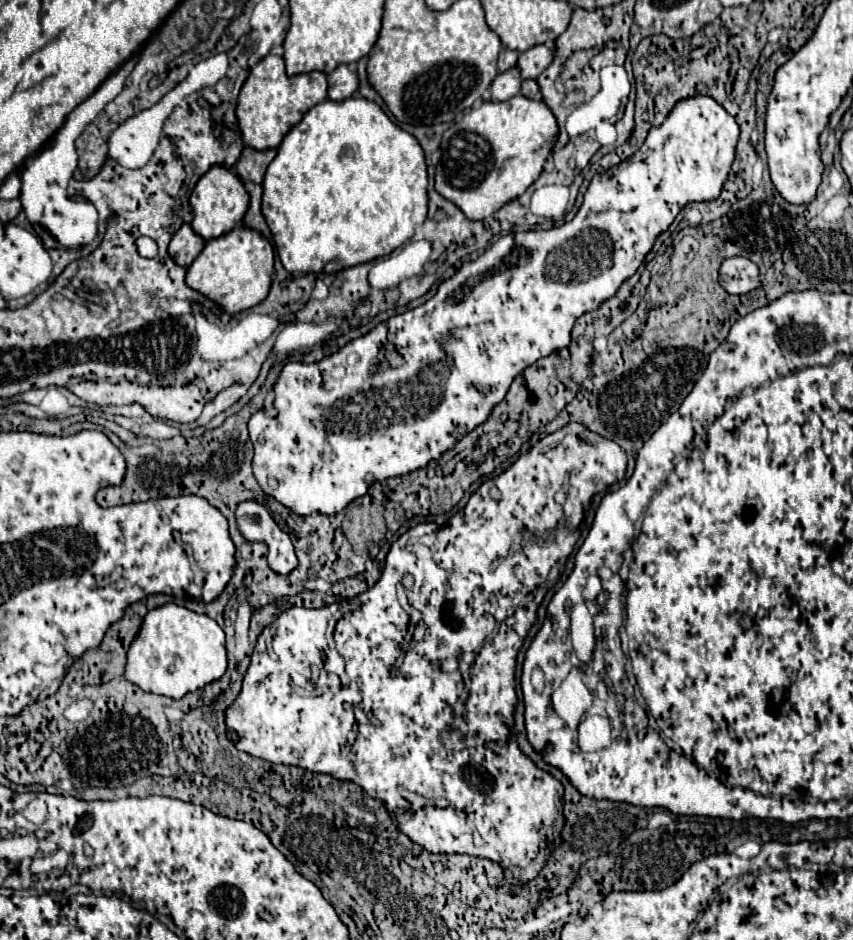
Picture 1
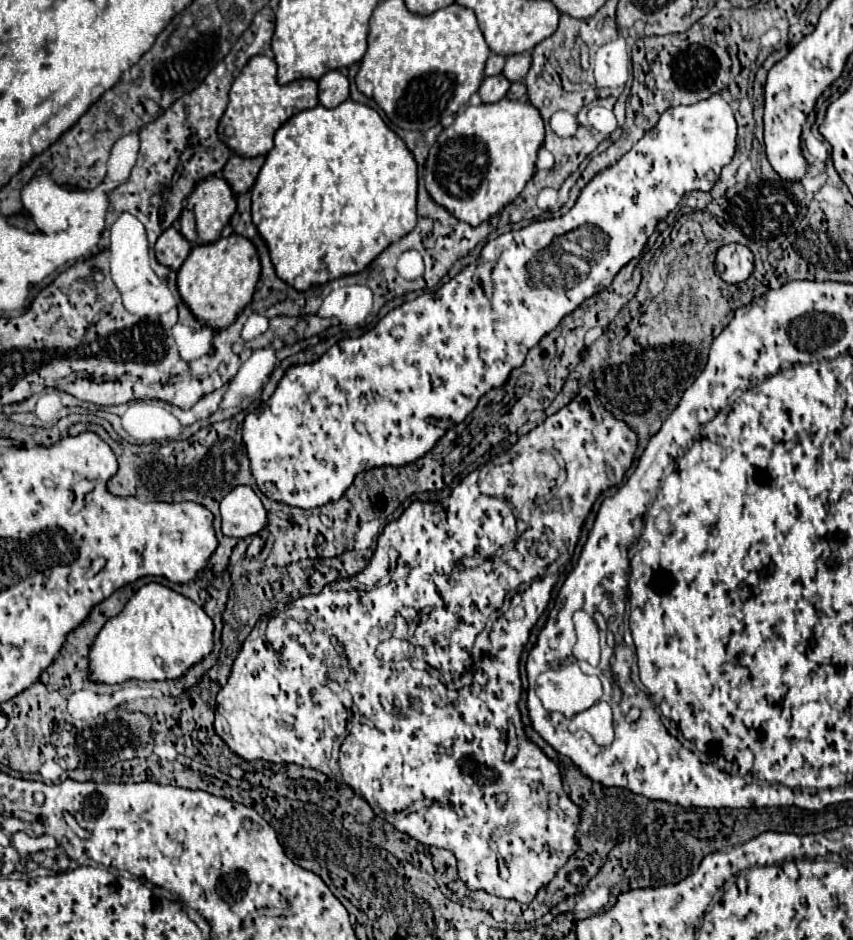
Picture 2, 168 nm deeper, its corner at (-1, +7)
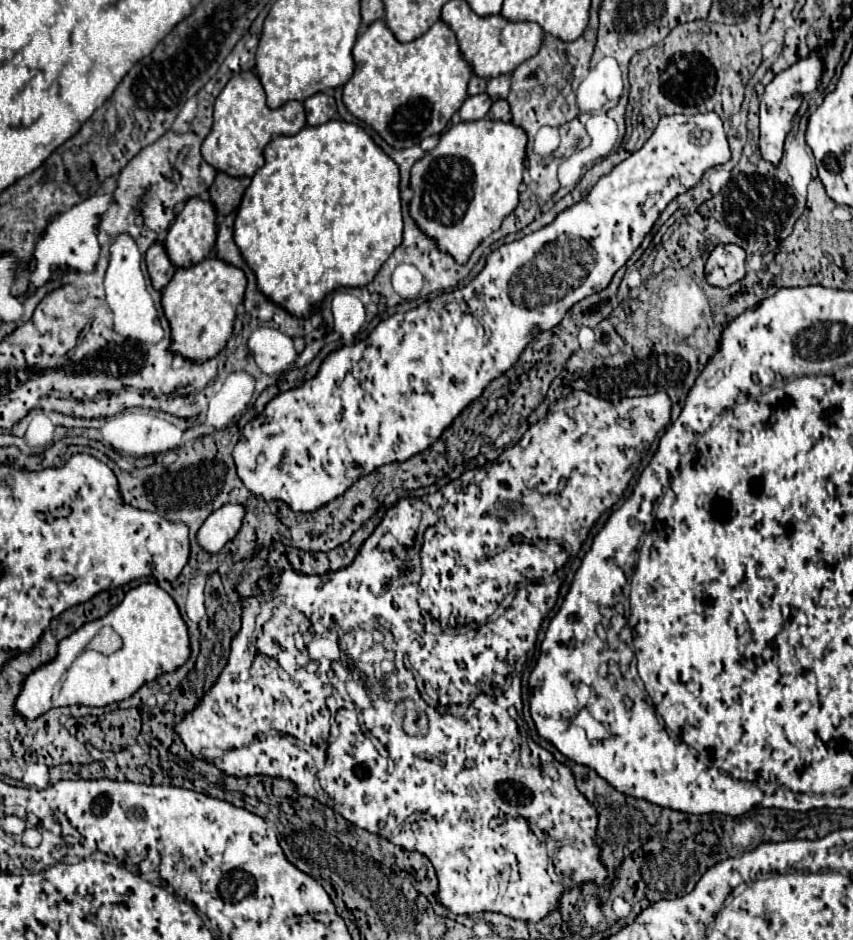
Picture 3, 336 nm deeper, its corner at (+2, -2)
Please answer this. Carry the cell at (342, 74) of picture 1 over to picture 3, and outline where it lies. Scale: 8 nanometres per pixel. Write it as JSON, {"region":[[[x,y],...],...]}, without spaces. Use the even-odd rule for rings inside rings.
{"region":[[[317,93],[317,95],[309,97],[307,101],[303,101],[303,107],[305,107],[305,115],[307,115],[307,125],[311,125],[311,127],[327,123],[337,113],[335,99],[327,93]]]}

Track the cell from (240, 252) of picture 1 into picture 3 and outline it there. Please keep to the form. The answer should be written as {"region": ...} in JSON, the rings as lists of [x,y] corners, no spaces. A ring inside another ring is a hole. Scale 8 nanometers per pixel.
{"region":[[[217,257],[203,259],[189,269],[177,269],[173,279],[161,291],[161,307],[171,327],[169,351],[193,363],[213,359],[227,345],[233,333],[235,311],[243,303],[245,287],[245,273]]]}

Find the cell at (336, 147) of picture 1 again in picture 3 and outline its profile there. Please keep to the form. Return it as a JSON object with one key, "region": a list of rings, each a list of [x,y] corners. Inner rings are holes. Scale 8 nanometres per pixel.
{"region":[[[331,119],[323,125],[317,127],[303,127],[297,135],[293,137],[277,137],[265,147],[265,165],[253,175],[251,185],[245,189],[245,195],[241,199],[241,205],[237,209],[235,225],[233,225],[233,241],[237,243],[241,257],[249,265],[249,269],[257,277],[257,289],[267,297],[273,299],[279,307],[285,307],[289,315],[301,315],[301,319],[307,319],[313,309],[329,295],[331,291],[339,287],[365,287],[373,281],[381,265],[389,259],[395,247],[401,245],[401,235],[403,235],[403,217],[401,217],[401,199],[399,199],[399,167],[391,157],[387,157],[375,143],[373,139],[357,125],[345,123],[339,119]]]}

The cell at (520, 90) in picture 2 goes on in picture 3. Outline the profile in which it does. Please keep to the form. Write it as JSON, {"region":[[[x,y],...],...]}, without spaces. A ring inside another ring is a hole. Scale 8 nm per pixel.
{"region":[[[499,99],[491,105],[489,109],[489,119],[495,119],[495,121],[509,121],[511,119],[511,113],[509,113],[509,103]]]}

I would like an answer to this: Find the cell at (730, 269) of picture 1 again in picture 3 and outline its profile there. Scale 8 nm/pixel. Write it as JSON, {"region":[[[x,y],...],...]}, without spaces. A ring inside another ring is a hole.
{"region":[[[717,245],[705,261],[705,279],[715,287],[729,287],[745,277],[745,251],[741,247]]]}

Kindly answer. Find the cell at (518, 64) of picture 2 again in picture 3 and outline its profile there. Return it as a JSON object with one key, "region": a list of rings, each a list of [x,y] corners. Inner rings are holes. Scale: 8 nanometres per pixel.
{"region":[[[499,75],[495,79],[489,79],[489,83],[487,83],[487,95],[493,101],[505,99],[509,95],[509,87],[511,87],[511,75]]]}

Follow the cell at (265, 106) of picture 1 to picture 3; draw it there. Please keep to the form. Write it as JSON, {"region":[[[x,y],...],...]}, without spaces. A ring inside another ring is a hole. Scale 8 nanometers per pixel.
{"region":[[[239,73],[229,79],[215,101],[215,121],[211,133],[203,141],[201,155],[217,171],[229,177],[253,177],[263,165],[263,149],[277,135],[295,135],[305,127],[305,109],[299,101],[289,101],[279,109],[269,109],[265,91],[255,73]]]}

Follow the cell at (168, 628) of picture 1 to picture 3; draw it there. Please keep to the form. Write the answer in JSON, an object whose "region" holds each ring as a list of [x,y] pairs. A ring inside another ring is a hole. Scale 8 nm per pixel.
{"region":[[[141,583],[139,587],[131,589],[125,599],[117,607],[113,607],[113,611],[109,611],[109,615],[85,623],[69,637],[61,639],[61,643],[57,643],[57,655],[49,663],[43,663],[41,667],[33,669],[23,679],[13,709],[17,715],[31,721],[47,713],[51,707],[105,707],[109,703],[117,703],[131,697],[143,683],[153,681],[165,671],[175,671],[187,659],[187,625],[181,619],[175,601],[157,583]],[[105,625],[111,625],[123,641],[123,647],[111,655],[101,655],[93,649],[87,649],[89,641]]]}

